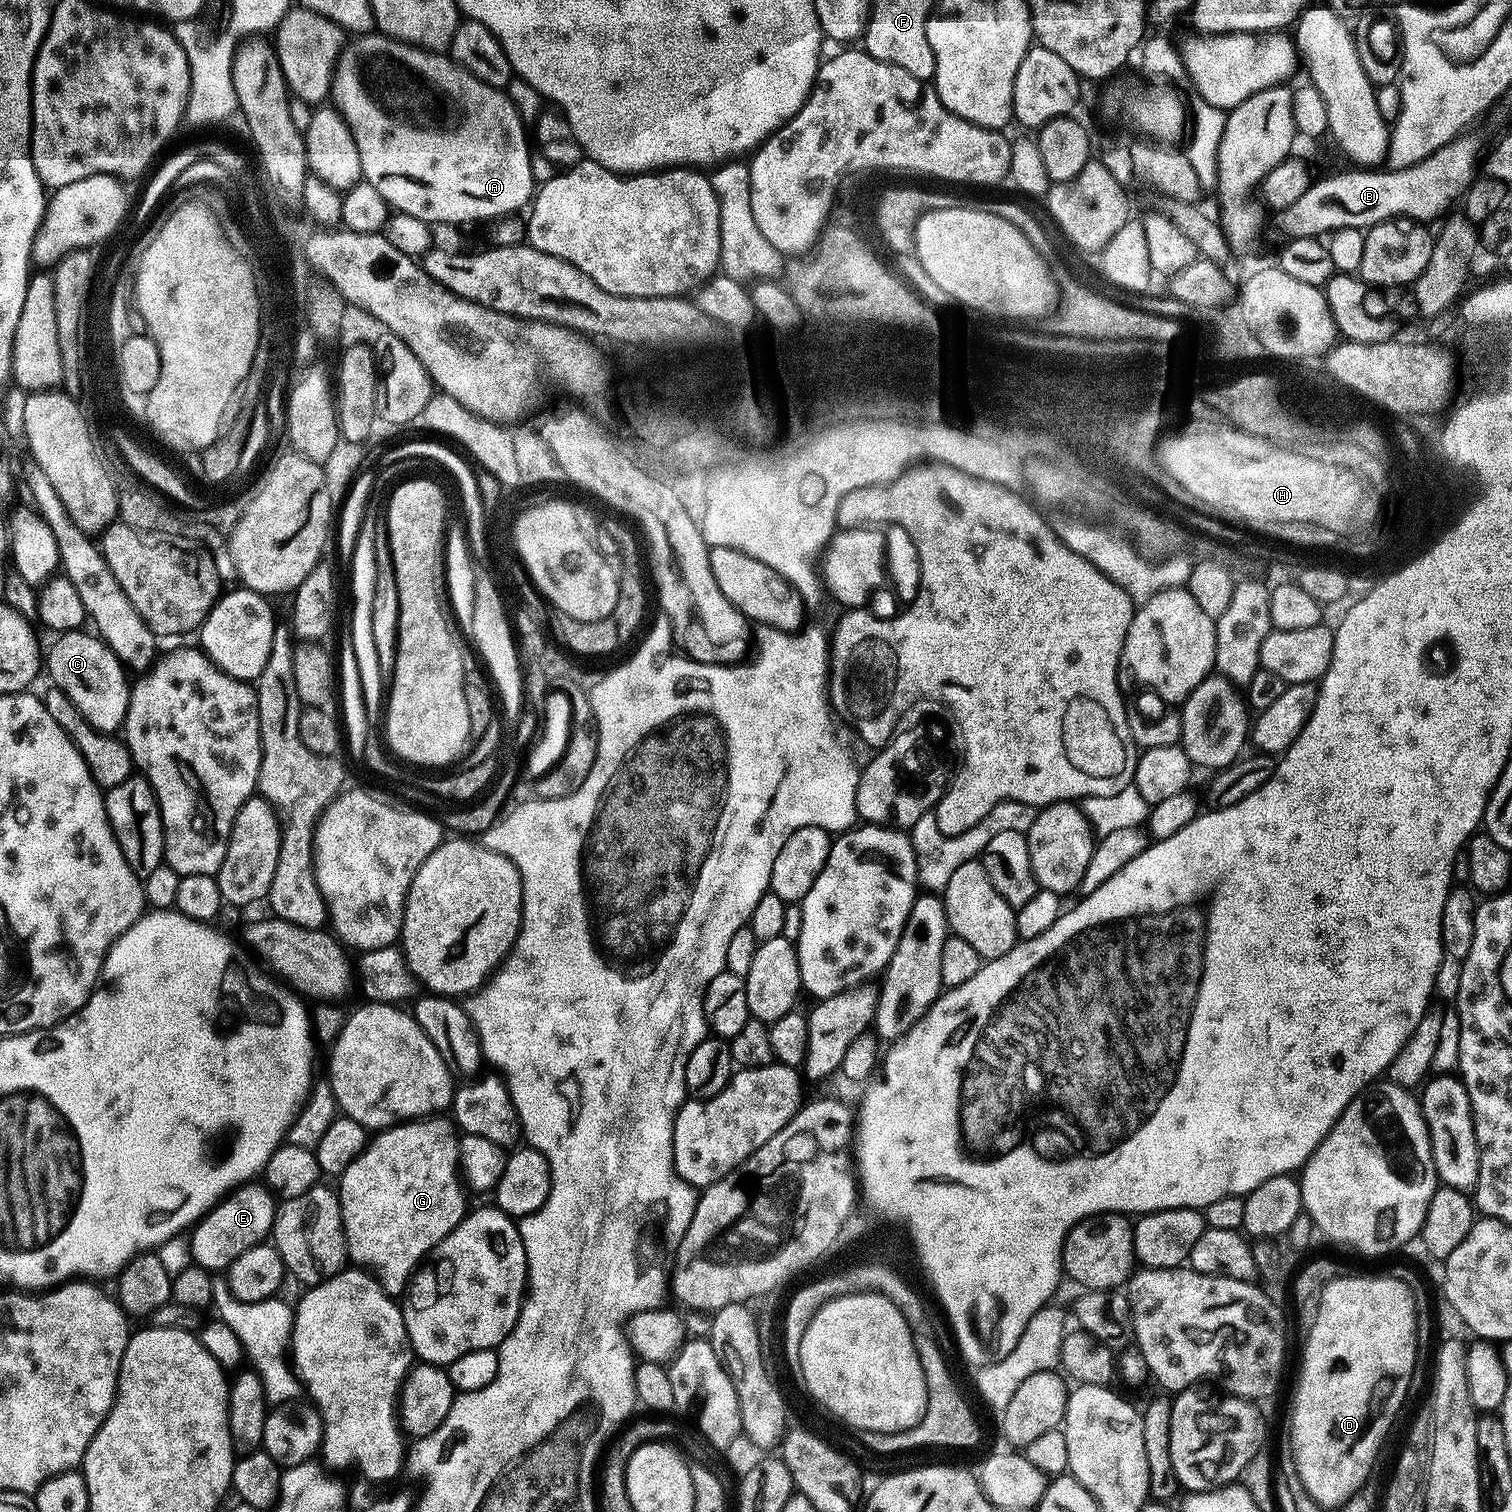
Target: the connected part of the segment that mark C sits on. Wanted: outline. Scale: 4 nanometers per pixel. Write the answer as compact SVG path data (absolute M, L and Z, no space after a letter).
M88 630L62 632L55 637L52 649L46 652L46 676L55 687L61 688L78 706L78 710L100 732L116 734L124 727L128 713L130 680L124 677L125 665L108 648L99 635Z

